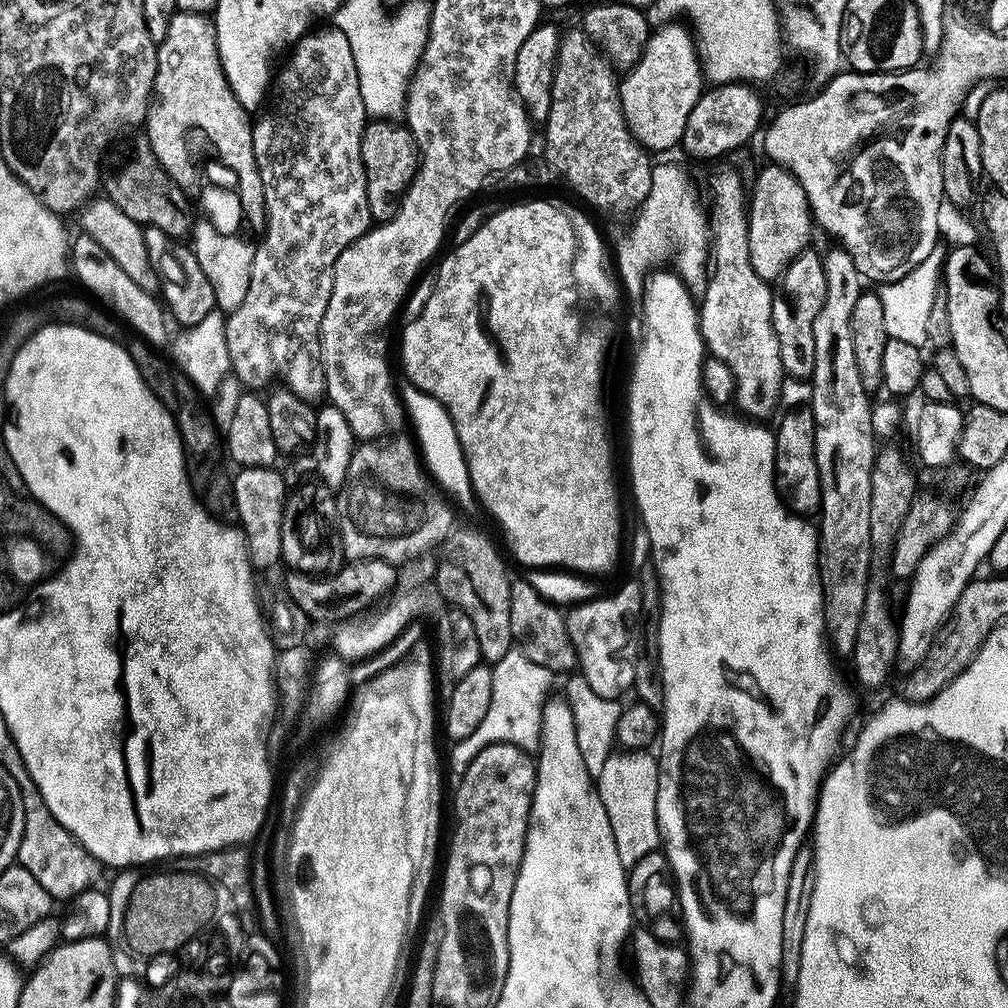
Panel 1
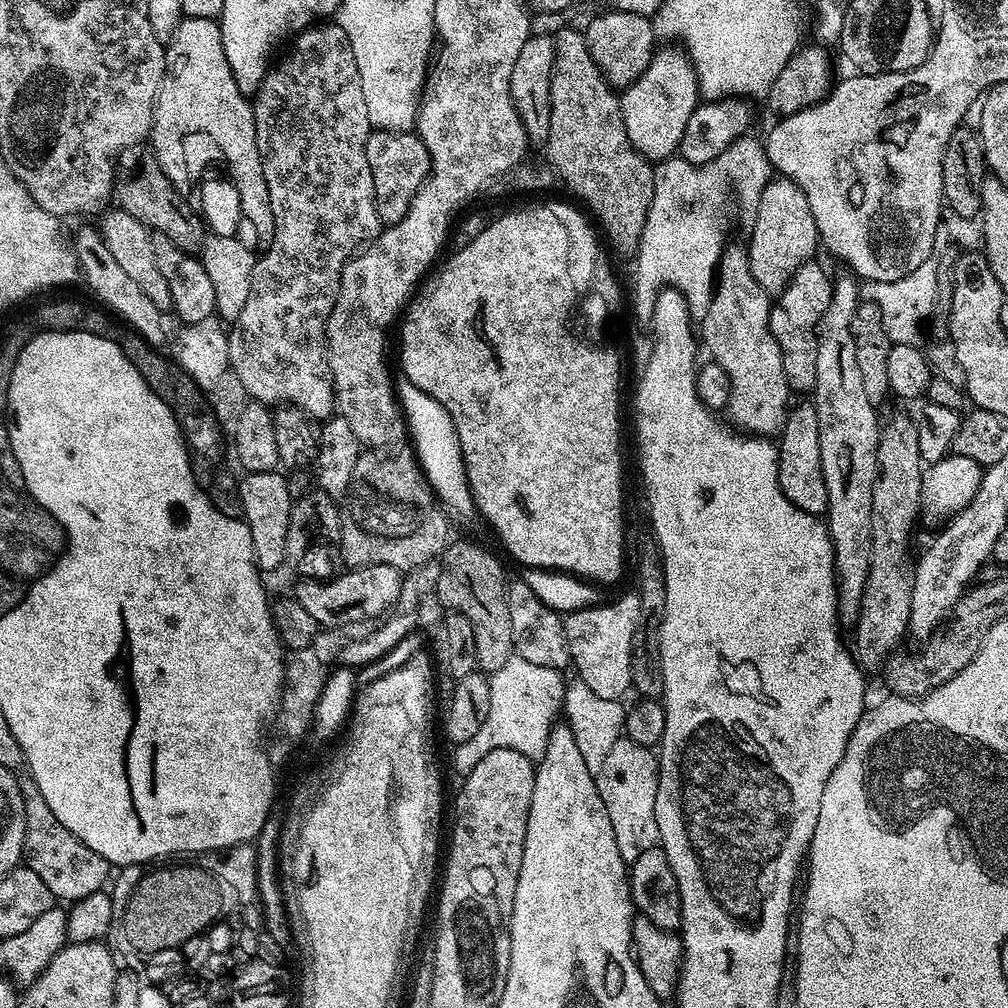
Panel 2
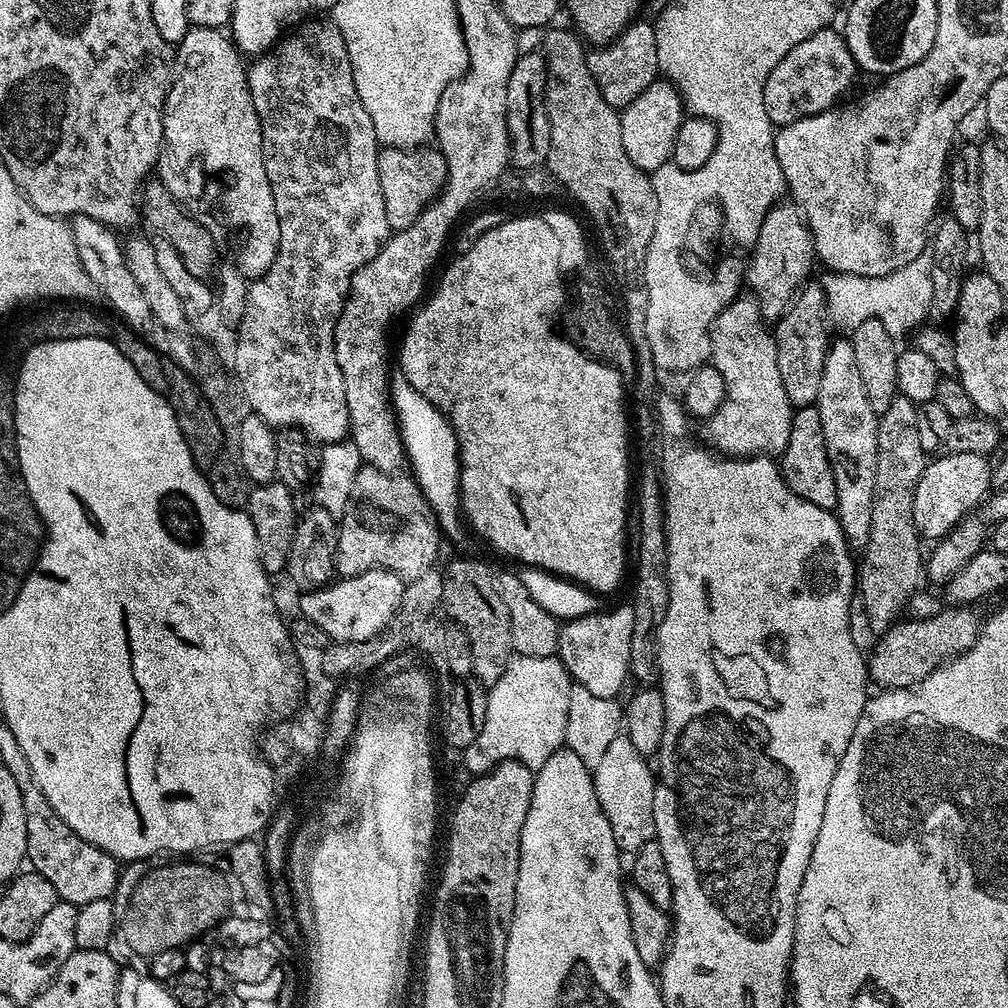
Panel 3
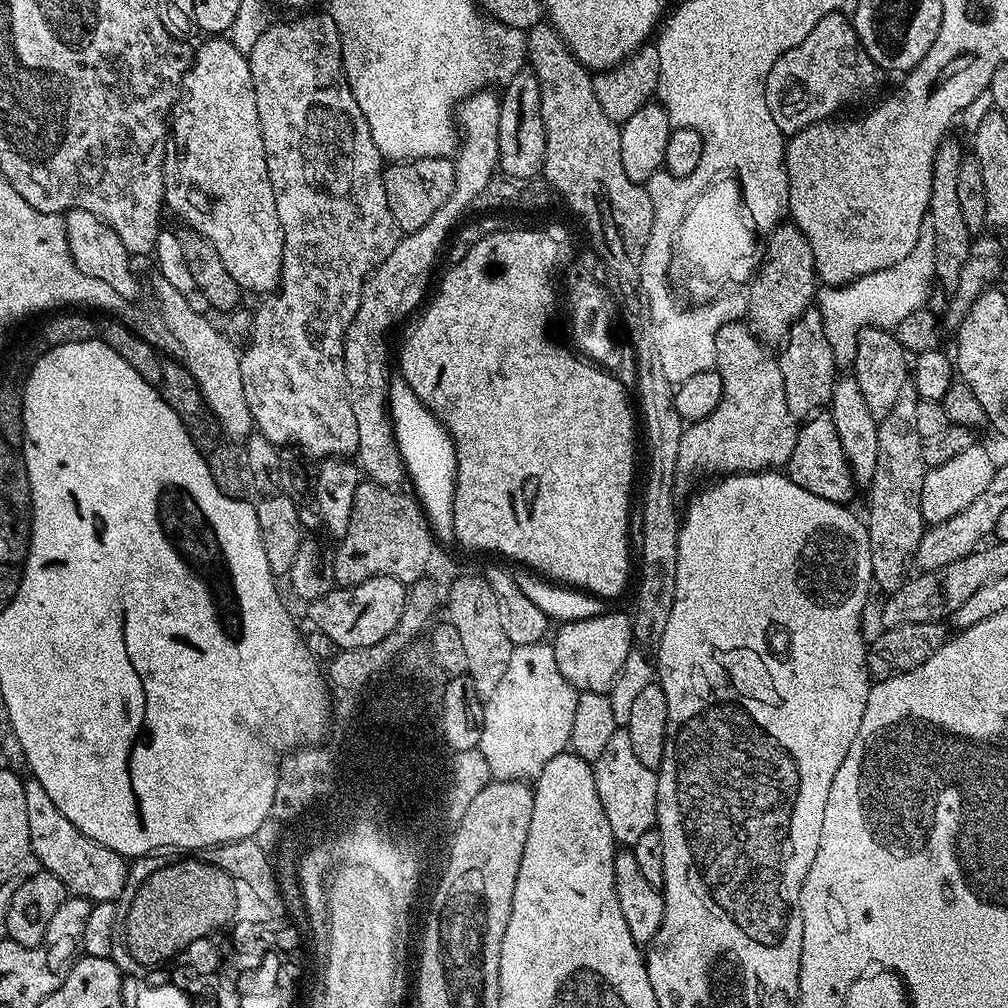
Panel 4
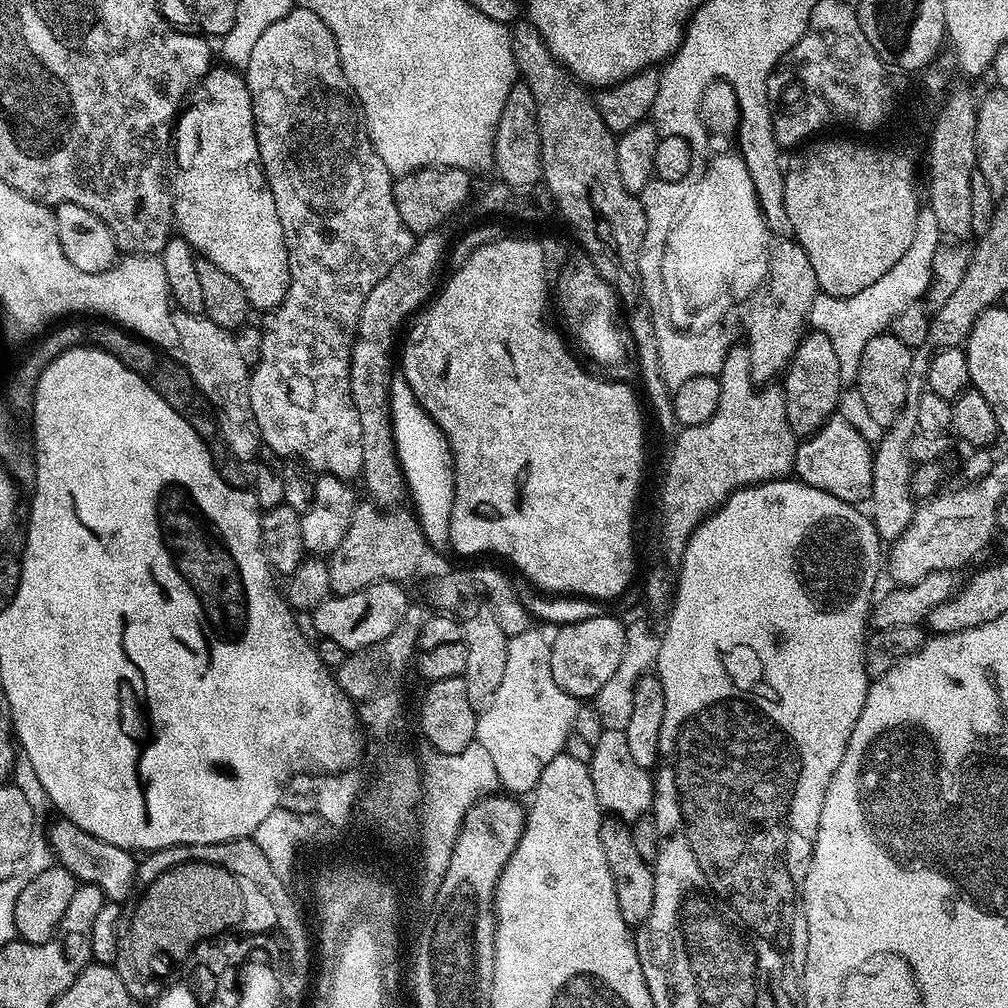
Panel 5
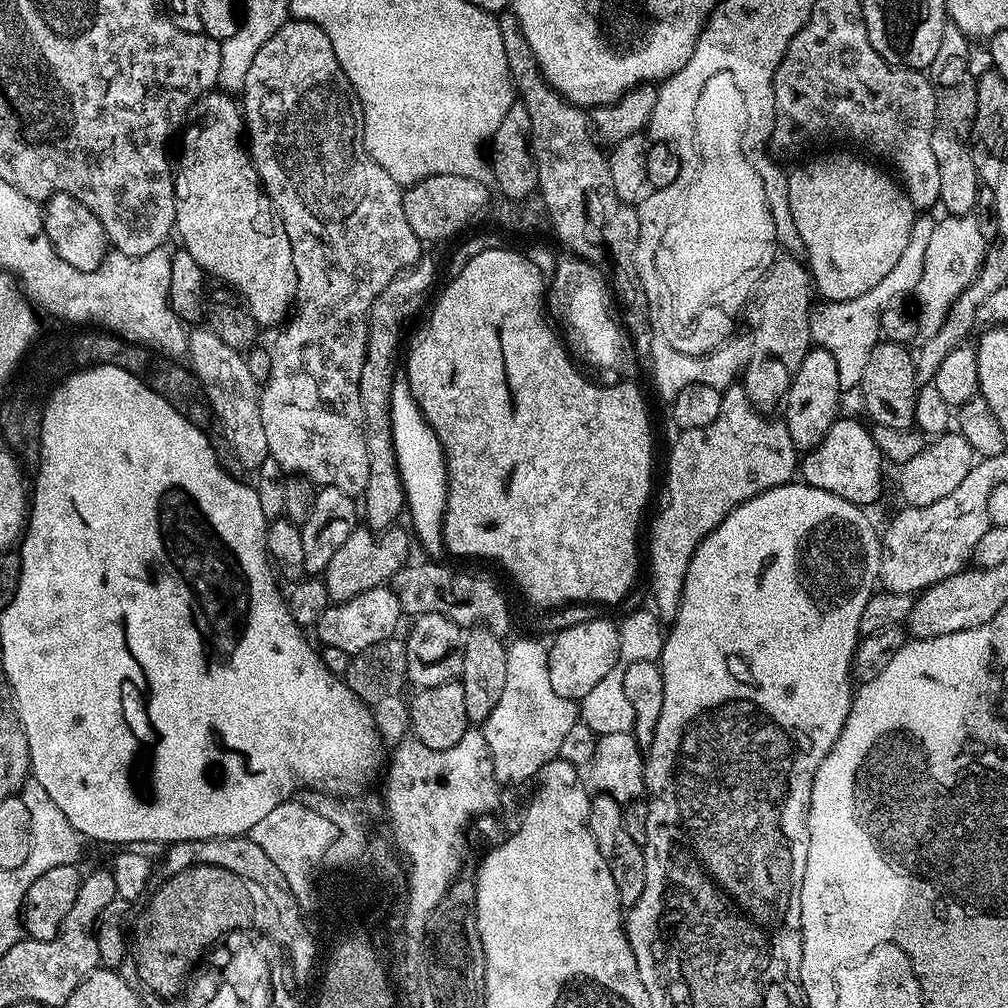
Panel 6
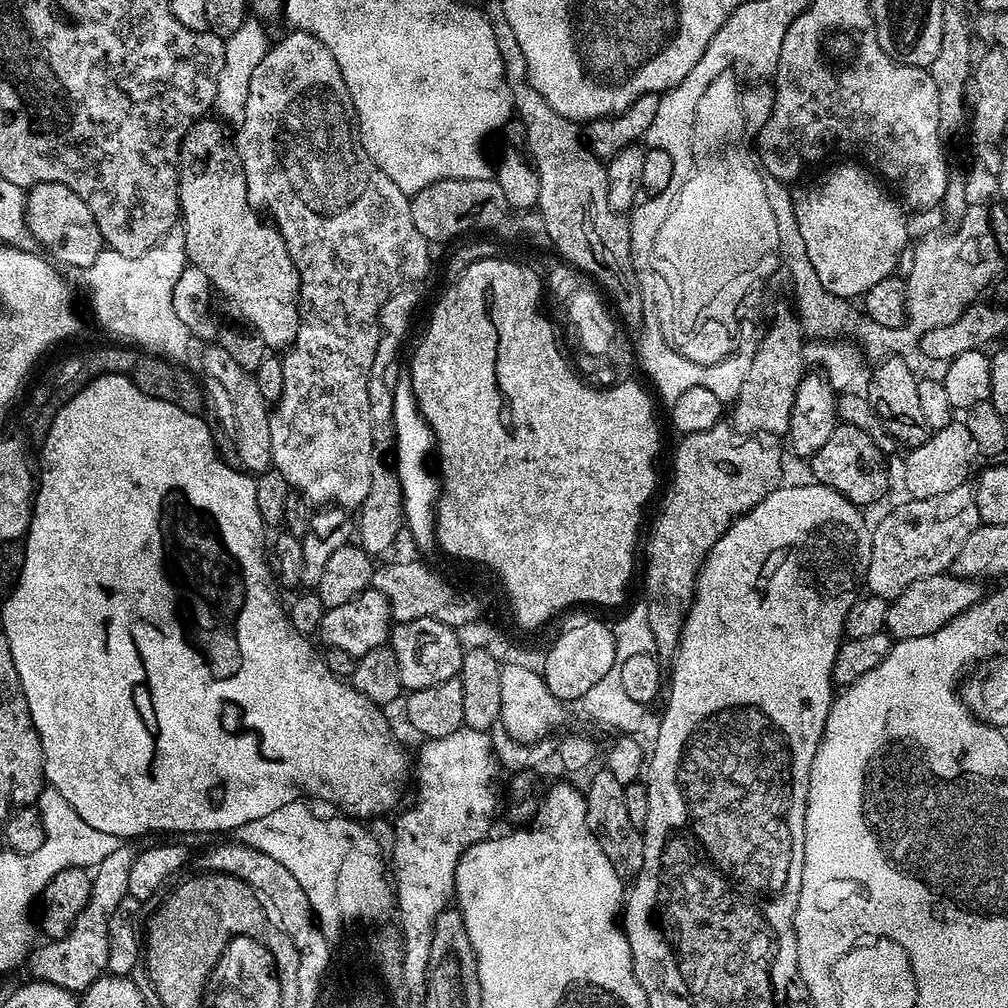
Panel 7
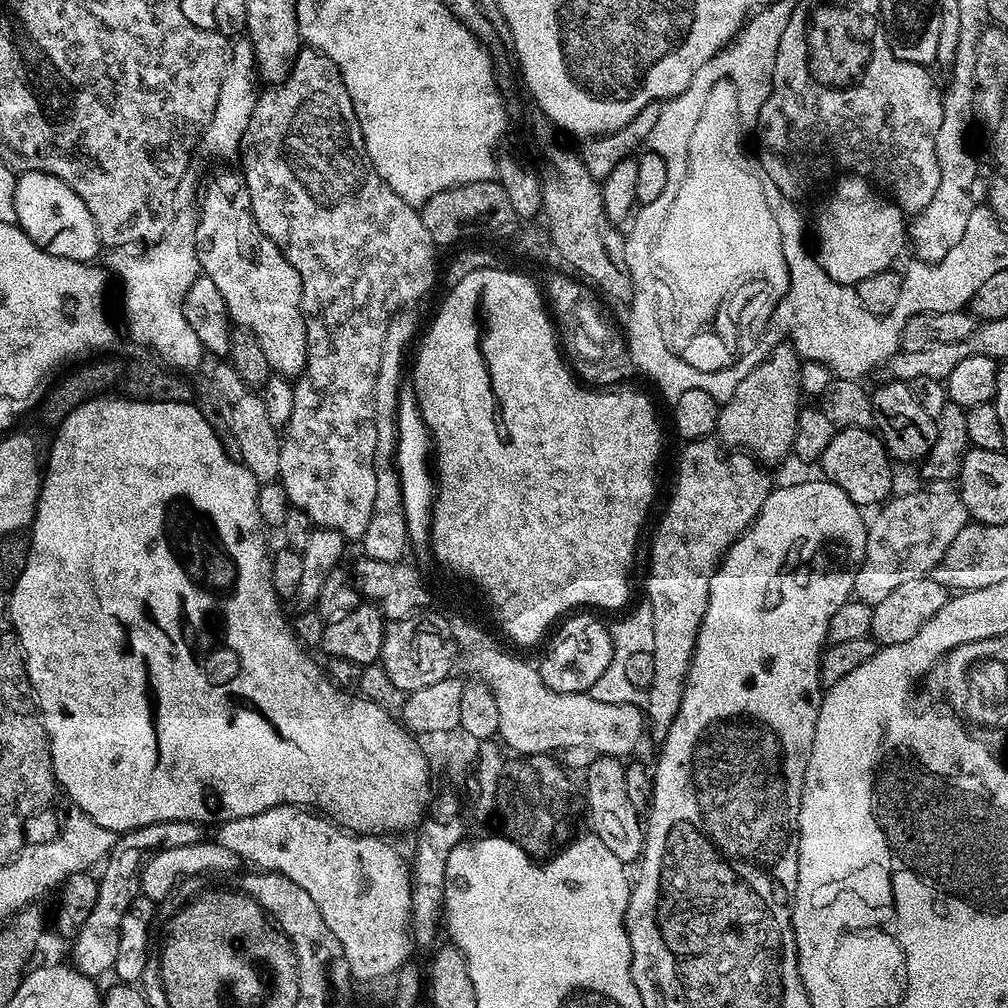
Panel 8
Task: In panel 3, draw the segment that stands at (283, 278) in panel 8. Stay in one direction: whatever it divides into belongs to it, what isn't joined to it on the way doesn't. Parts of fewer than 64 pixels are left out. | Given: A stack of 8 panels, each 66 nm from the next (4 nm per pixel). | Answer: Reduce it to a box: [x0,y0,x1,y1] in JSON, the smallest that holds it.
[164,26,280,277]

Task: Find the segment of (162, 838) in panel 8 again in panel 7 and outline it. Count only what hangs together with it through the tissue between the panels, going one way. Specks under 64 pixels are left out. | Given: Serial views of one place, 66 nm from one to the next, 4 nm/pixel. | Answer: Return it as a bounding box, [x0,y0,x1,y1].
[26,846,134,994]

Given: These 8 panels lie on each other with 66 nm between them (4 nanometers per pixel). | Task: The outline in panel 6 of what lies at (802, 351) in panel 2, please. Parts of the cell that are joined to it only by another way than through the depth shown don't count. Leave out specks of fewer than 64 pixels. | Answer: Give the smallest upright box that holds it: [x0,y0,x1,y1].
[782,346,842,453]

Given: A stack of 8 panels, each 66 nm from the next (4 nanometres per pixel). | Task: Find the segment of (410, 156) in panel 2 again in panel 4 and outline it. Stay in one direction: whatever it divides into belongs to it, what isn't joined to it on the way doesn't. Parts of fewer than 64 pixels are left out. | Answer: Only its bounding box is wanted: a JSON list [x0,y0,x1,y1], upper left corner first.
[384,156,456,233]

